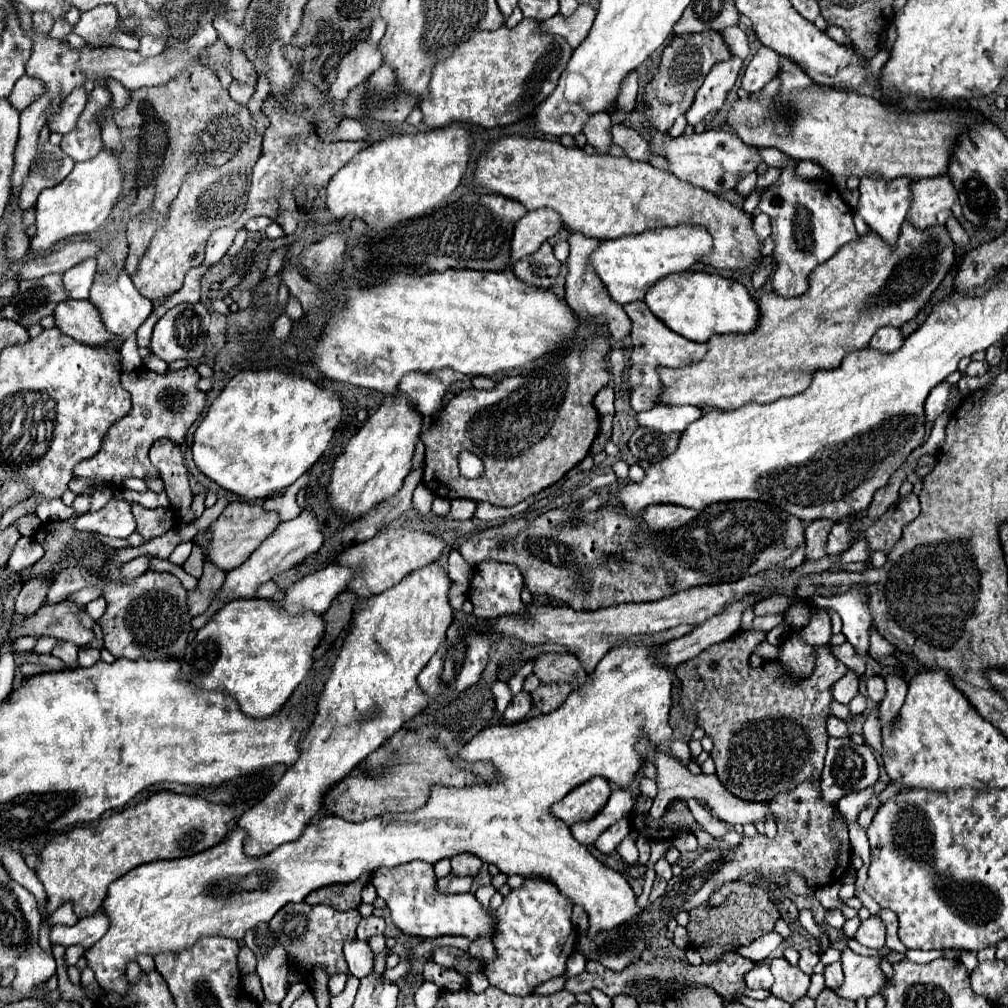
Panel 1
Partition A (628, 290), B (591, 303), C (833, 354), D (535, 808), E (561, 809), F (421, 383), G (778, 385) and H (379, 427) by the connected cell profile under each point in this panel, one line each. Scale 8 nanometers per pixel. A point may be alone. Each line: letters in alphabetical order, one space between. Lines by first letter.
A
B
C G
D
E
F
H

